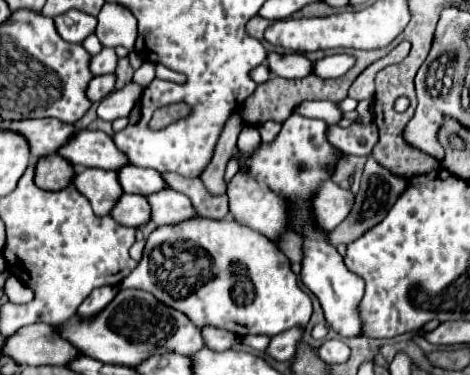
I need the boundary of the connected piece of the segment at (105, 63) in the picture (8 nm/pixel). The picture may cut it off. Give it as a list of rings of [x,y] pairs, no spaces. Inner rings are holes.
[[[103,48],[99,54],[91,56],[91,62],[89,62],[89,70],[93,76],[115,72],[115,66],[117,66],[117,54],[111,48]]]

